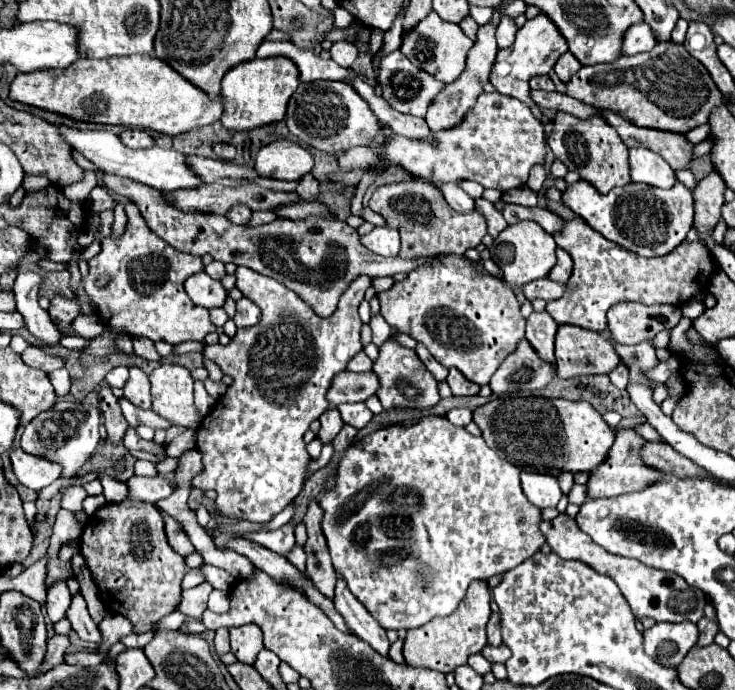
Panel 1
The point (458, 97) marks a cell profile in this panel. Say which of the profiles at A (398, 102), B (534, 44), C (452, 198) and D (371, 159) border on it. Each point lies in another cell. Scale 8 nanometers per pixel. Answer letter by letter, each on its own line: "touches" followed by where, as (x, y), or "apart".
A: touches (432, 99)
B: touches (492, 65)
C: apart
D: touches (461, 118)

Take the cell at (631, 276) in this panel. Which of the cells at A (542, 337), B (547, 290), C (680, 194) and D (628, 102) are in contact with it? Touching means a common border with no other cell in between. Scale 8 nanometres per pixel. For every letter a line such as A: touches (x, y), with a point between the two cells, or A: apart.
A: touches (552, 318)
B: touches (558, 297)
C: touches (624, 247)
D: apart

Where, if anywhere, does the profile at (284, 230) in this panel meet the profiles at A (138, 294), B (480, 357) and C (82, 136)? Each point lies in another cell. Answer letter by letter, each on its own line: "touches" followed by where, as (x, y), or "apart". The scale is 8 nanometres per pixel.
A: touches (159, 235)
B: touches (421, 265)
C: touches (135, 181)

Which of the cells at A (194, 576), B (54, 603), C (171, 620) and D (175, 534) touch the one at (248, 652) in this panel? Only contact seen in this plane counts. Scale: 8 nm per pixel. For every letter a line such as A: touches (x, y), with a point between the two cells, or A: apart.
A: apart
B: apart
C: apart
D: apart

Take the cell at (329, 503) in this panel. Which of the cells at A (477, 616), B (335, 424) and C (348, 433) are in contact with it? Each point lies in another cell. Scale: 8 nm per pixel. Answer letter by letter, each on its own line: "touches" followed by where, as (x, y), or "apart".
A: touches (453, 610)
B: apart
C: touches (346, 449)

